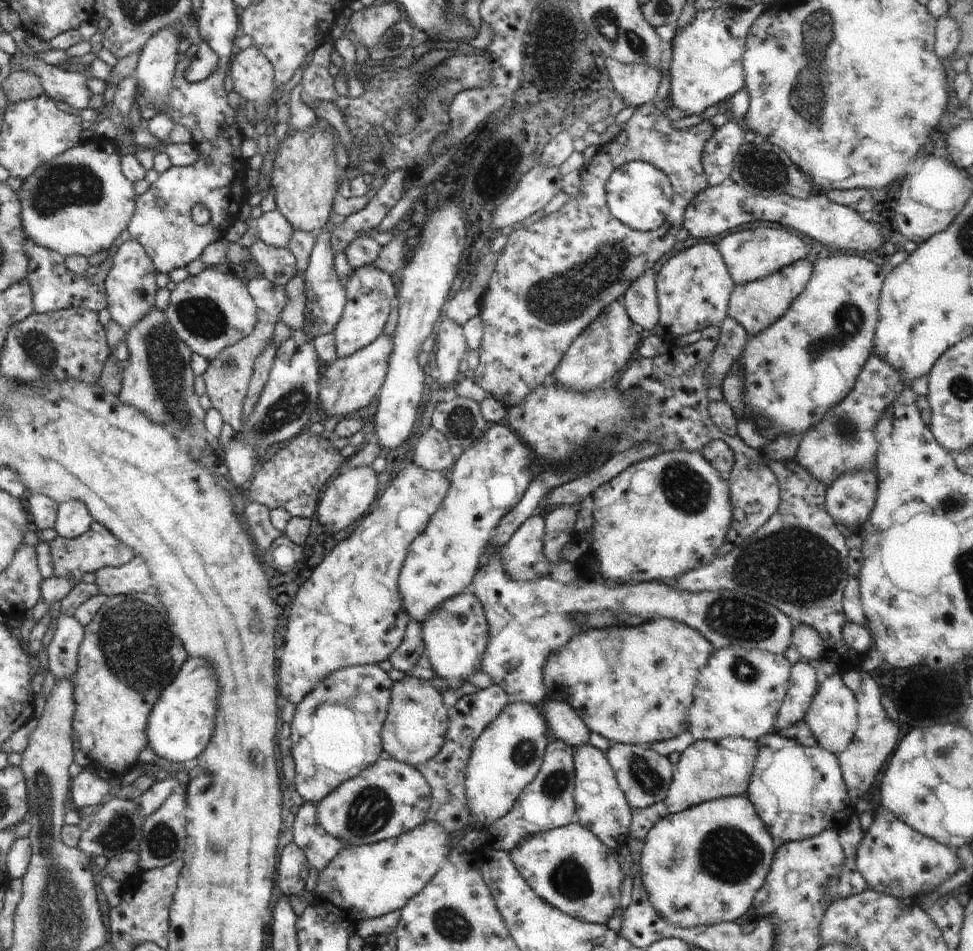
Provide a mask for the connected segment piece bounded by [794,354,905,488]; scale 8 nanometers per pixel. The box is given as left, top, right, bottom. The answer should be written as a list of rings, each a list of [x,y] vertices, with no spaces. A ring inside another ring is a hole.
[[[870,355],[848,396],[834,404],[816,426],[808,428],[808,432],[802,434],[801,444],[795,452],[795,461],[826,488],[838,476],[856,470],[868,470],[872,466],[876,468],[878,444],[874,436],[874,427],[880,416],[884,416],[884,410],[892,406],[896,396],[900,396],[904,389],[900,372],[892,368],[882,356]]]

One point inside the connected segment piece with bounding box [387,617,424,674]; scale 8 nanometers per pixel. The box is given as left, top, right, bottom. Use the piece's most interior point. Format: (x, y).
(411, 649)

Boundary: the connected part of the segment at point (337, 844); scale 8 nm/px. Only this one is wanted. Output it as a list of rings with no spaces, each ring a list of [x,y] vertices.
[[[304,802],[299,808],[298,813],[294,816],[292,823],[292,840],[296,843],[300,850],[304,853],[304,856],[308,859],[309,866],[322,872],[332,859],[340,852],[340,849],[344,847],[344,844],[340,840],[336,840],[334,836],[330,836],[316,820],[316,803]]]

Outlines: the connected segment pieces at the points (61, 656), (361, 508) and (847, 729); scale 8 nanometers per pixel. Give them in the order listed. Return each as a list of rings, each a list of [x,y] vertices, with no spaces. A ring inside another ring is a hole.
[[[56,616],[56,631],[48,645],[48,670],[55,680],[74,677],[77,655],[84,637],[84,628],[75,617]]]
[[[371,465],[350,468],[350,470],[347,469],[347,466],[344,466],[339,476],[336,476],[326,486],[322,498],[319,499],[319,504],[317,505],[318,518],[323,526],[326,526],[328,532],[338,532],[338,530],[346,528],[348,524],[360,520],[360,516],[368,508],[372,508],[370,504],[374,502],[376,494],[378,494],[378,478],[376,478],[376,474]]]
[[[840,672],[827,676],[826,680],[818,684],[803,721],[808,724],[810,732],[824,750],[835,755],[844,752],[858,728],[858,702],[857,697],[844,684]]]

